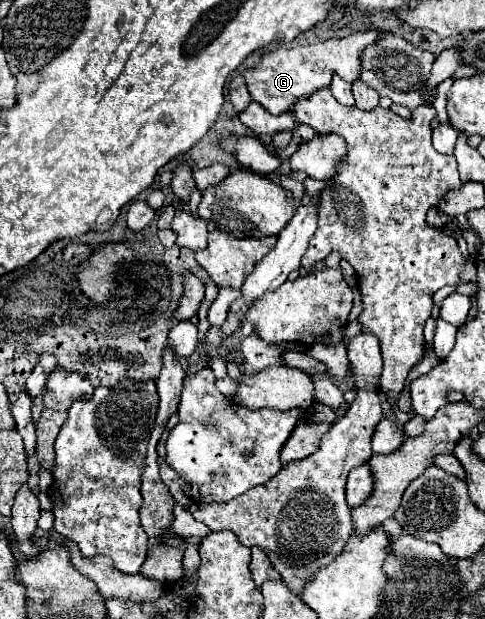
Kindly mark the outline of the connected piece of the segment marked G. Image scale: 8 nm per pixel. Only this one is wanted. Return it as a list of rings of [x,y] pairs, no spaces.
[[[369,29],[363,33],[353,33],[345,39],[327,39],[327,41],[305,45],[305,47],[277,47],[265,53],[259,65],[243,71],[251,99],[261,103],[269,113],[279,115],[279,113],[291,111],[299,97],[311,95],[321,87],[329,87],[333,73],[337,73],[345,81],[355,81],[359,75],[361,51],[367,45],[375,43],[377,35],[379,35],[377,31]]]

